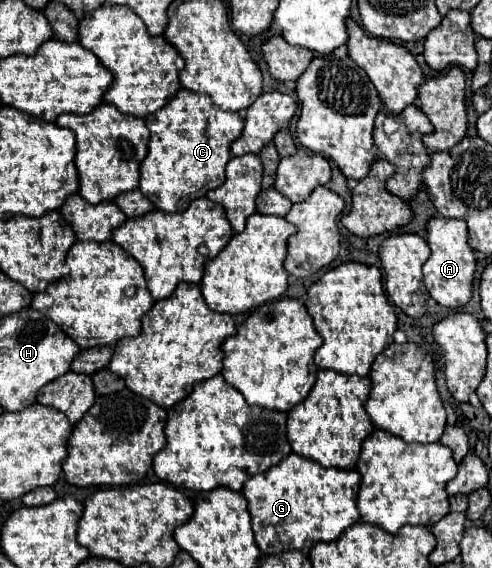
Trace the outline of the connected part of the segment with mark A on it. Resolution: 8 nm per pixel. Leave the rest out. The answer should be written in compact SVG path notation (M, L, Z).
M432 217L426 225L426 241L430 245L430 257L422 267L424 273L424 285L430 293L430 297L444 305L444 307L462 307L470 301L470 287L474 279L476 259L472 255L472 249L466 241L468 229L466 223L460 219L446 219L446 217Z

